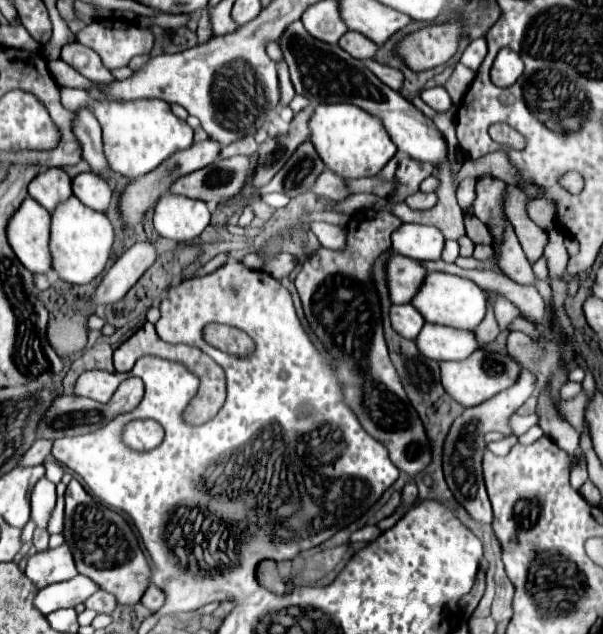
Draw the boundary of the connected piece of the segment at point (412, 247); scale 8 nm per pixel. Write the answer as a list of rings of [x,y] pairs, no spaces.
[[[403,223],[393,235],[393,249],[399,255],[423,261],[423,259],[439,259],[443,251],[443,235],[433,225],[419,223]]]

